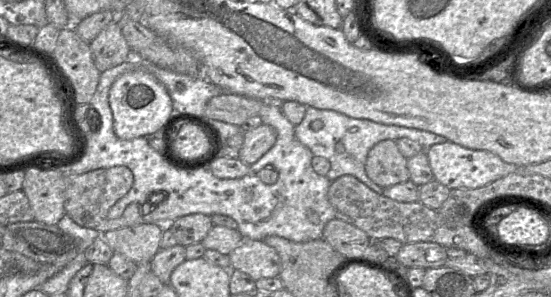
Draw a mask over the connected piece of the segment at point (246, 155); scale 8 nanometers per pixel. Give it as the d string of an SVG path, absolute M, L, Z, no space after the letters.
M267 124L243 133L244 142L240 149L238 158L248 165L257 162L277 140L276 130Z

